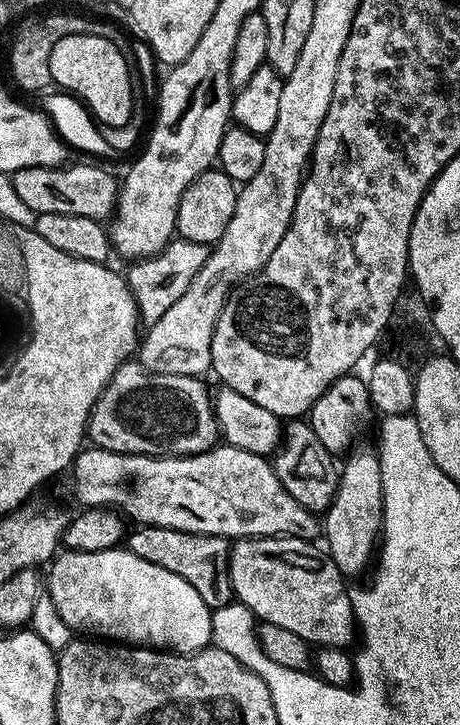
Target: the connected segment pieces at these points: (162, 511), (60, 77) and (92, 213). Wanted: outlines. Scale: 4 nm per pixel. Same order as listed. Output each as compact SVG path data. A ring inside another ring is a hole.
M88 446L77 455L71 472L72 488L76 491L80 506L110 508L129 521L136 520L132 522L140 526L153 524L166 526L170 530L225 538L296 536L299 540L310 541L315 541L322 532L317 513L302 507L283 489L273 465L265 457L250 454L246 450L217 446L193 456L143 456L103 452L98 447Z
M78 34L67 36L50 50L51 83L83 102L92 116L108 128L126 126L132 113L130 90L130 62L122 58L118 46L106 38Z
M72 164L58 168L23 168L11 173L14 191L37 214L77 215L104 222L113 215L118 180L96 164Z

